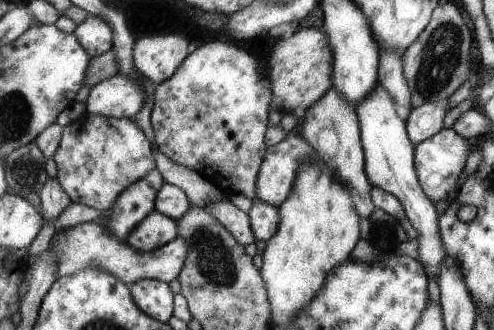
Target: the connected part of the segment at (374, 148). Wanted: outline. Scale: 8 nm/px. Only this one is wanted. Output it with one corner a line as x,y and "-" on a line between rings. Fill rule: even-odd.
380,79
358,105
355,112
359,123
359,138
363,149
363,170
373,190
394,195
397,207
410,222
417,233
417,260
422,265
427,281
436,281
442,259
446,257
445,249
438,231
438,216
434,203
426,197
417,178
413,153
416,145
409,140
405,121
398,117
394,109
394,97
388,89
382,87

